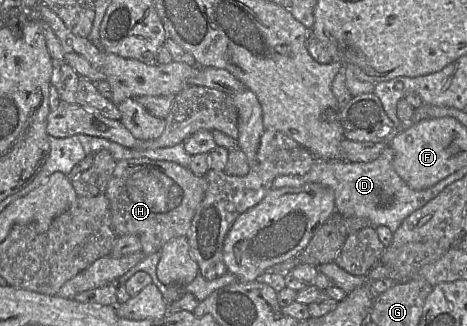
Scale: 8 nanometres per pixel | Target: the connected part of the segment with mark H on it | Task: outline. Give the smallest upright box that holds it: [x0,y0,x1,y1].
[105,158,207,256]

